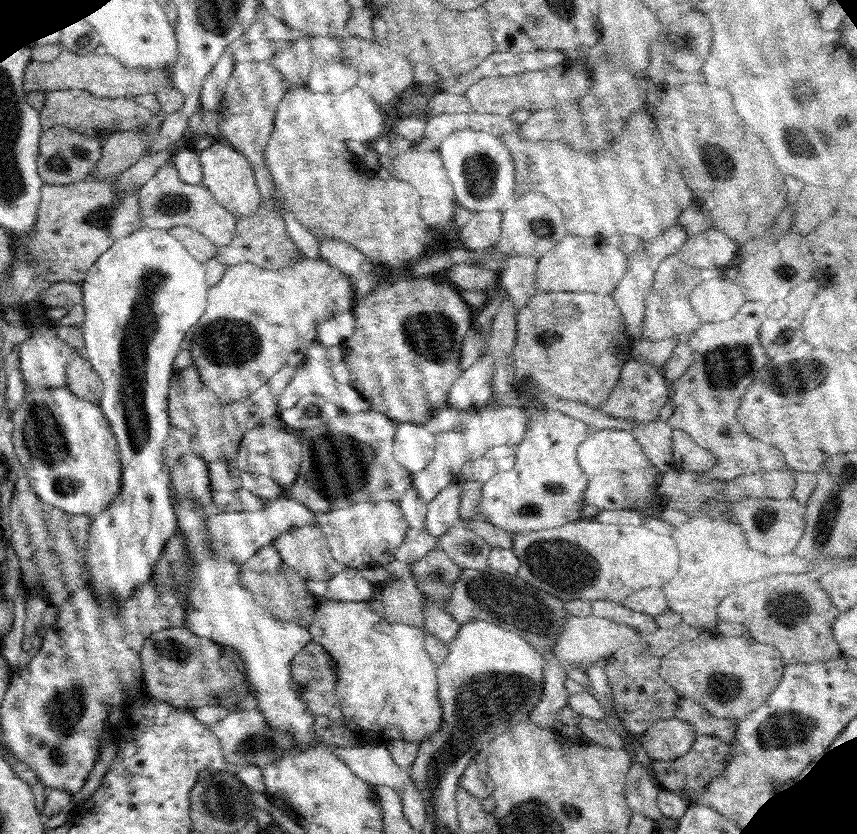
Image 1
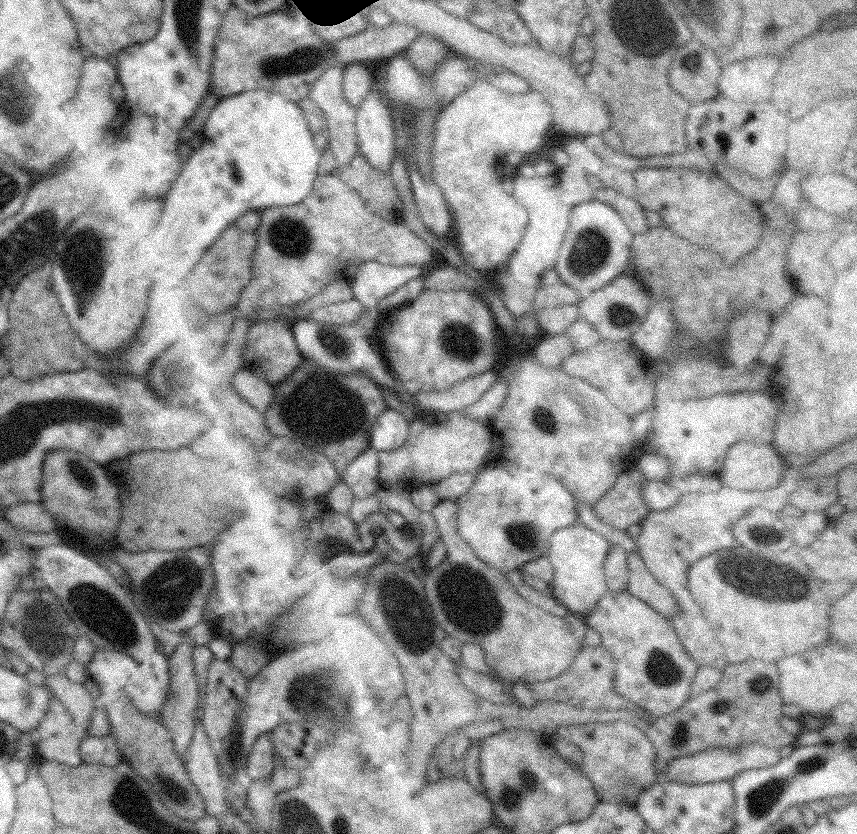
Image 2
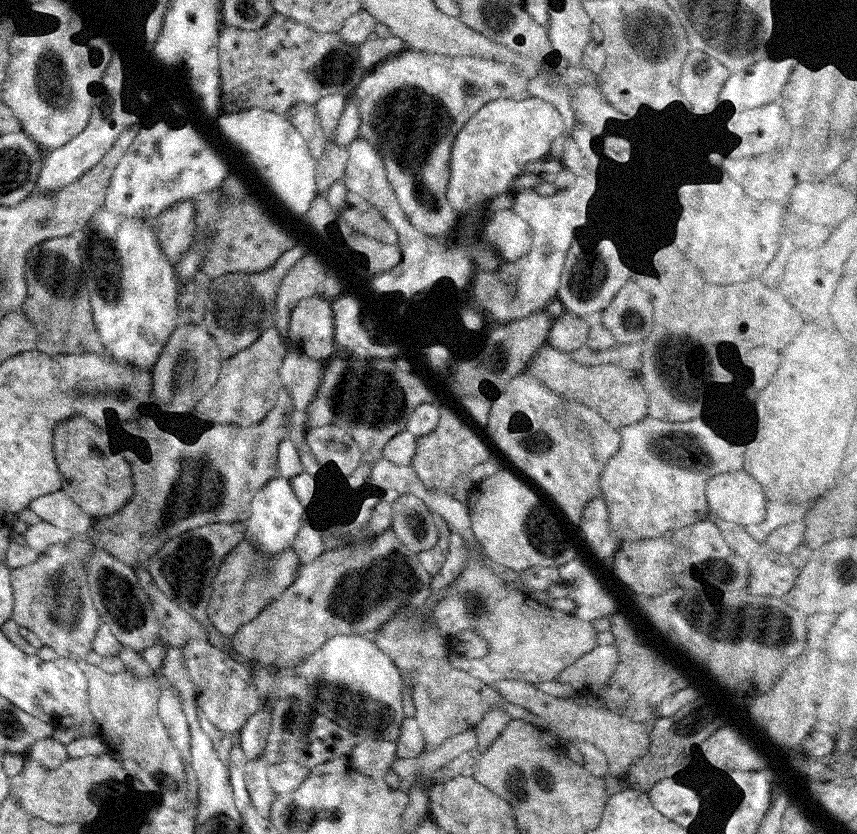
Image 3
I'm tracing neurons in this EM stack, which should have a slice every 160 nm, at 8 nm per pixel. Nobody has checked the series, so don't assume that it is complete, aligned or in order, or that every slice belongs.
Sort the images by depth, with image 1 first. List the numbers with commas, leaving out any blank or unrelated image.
1, 2, 3

